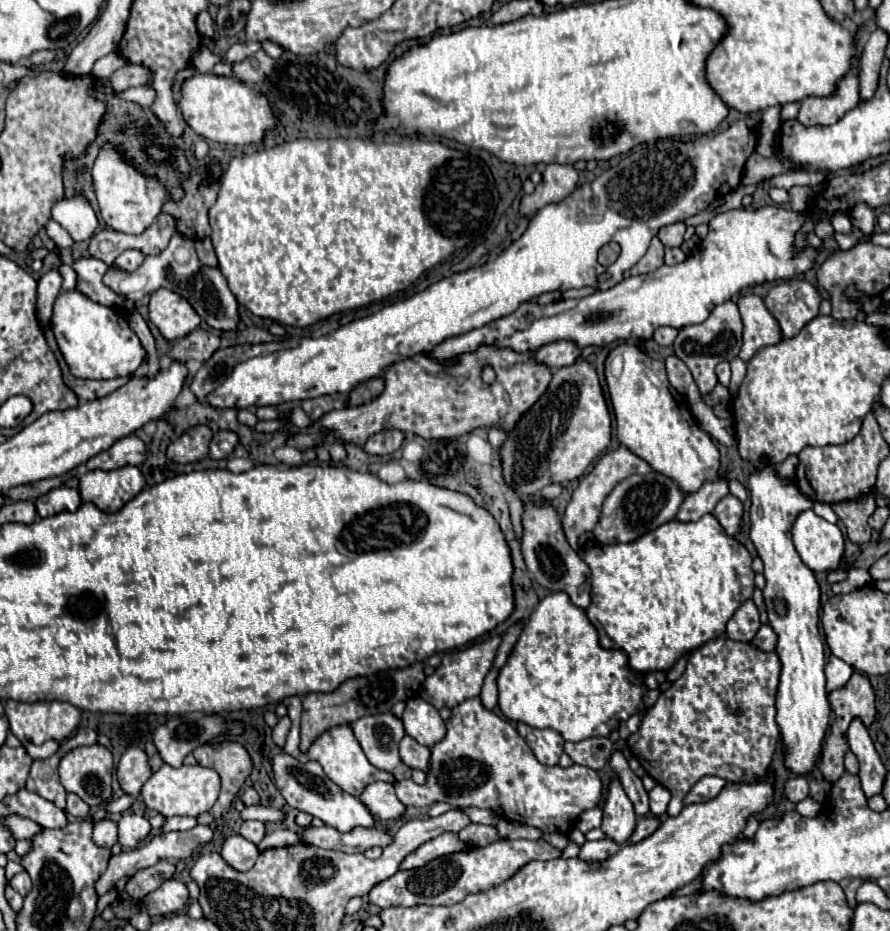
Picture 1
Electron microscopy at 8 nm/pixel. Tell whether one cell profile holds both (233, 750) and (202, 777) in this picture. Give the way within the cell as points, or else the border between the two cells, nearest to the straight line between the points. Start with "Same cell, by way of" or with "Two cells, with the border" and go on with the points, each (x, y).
Two cells, with the border (196, 818), (199, 817), (199, 814), (211, 810), (219, 797), (221, 787), (219, 774), (215, 770), (197, 764)

